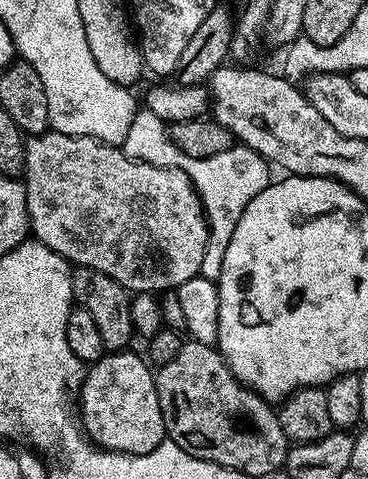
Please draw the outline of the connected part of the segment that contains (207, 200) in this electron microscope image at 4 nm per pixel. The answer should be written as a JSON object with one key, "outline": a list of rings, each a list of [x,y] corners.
{"outline":[[[146,106],[140,107],[133,122],[129,122],[129,134],[125,134],[121,147],[131,160],[162,168],[176,168],[191,179],[191,185],[203,204],[203,215],[207,217],[207,245],[205,258],[201,258],[199,275],[218,281],[225,262],[225,250],[229,250],[229,241],[233,238],[233,230],[237,230],[237,222],[241,222],[241,214],[245,214],[245,206],[249,206],[249,202],[253,202],[253,198],[257,198],[257,194],[273,182],[272,165],[241,143],[225,150],[225,154],[213,154],[213,158],[189,158],[185,150],[180,150],[173,142],[169,125]]]}

